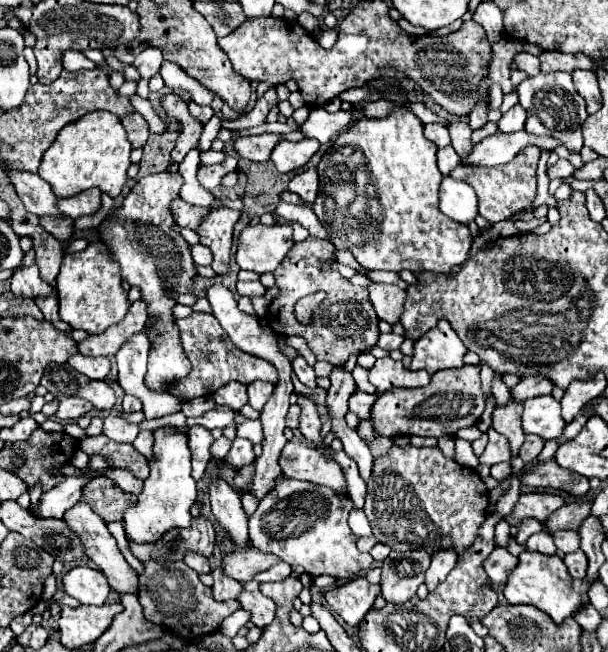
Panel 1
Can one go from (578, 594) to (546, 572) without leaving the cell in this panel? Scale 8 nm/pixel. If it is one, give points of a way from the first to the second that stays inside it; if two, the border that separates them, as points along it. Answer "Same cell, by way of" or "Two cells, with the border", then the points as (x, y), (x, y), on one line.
Same cell, by way of (558, 593)

